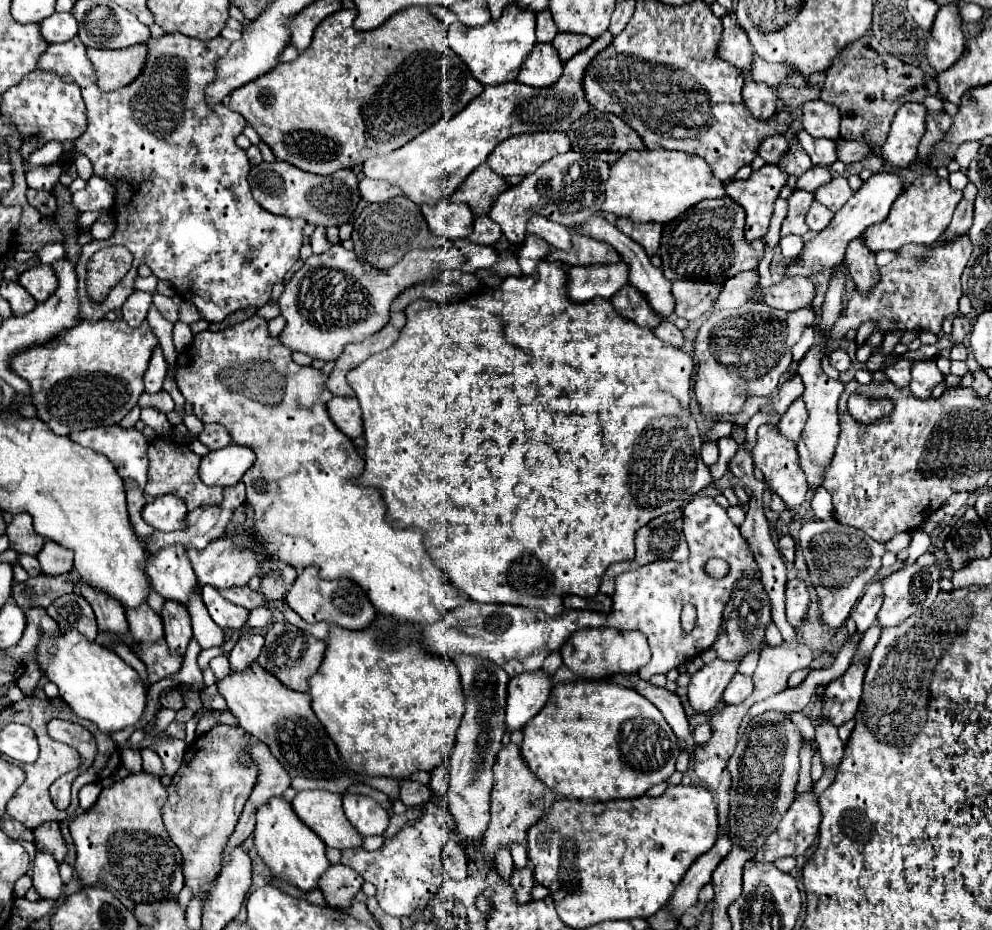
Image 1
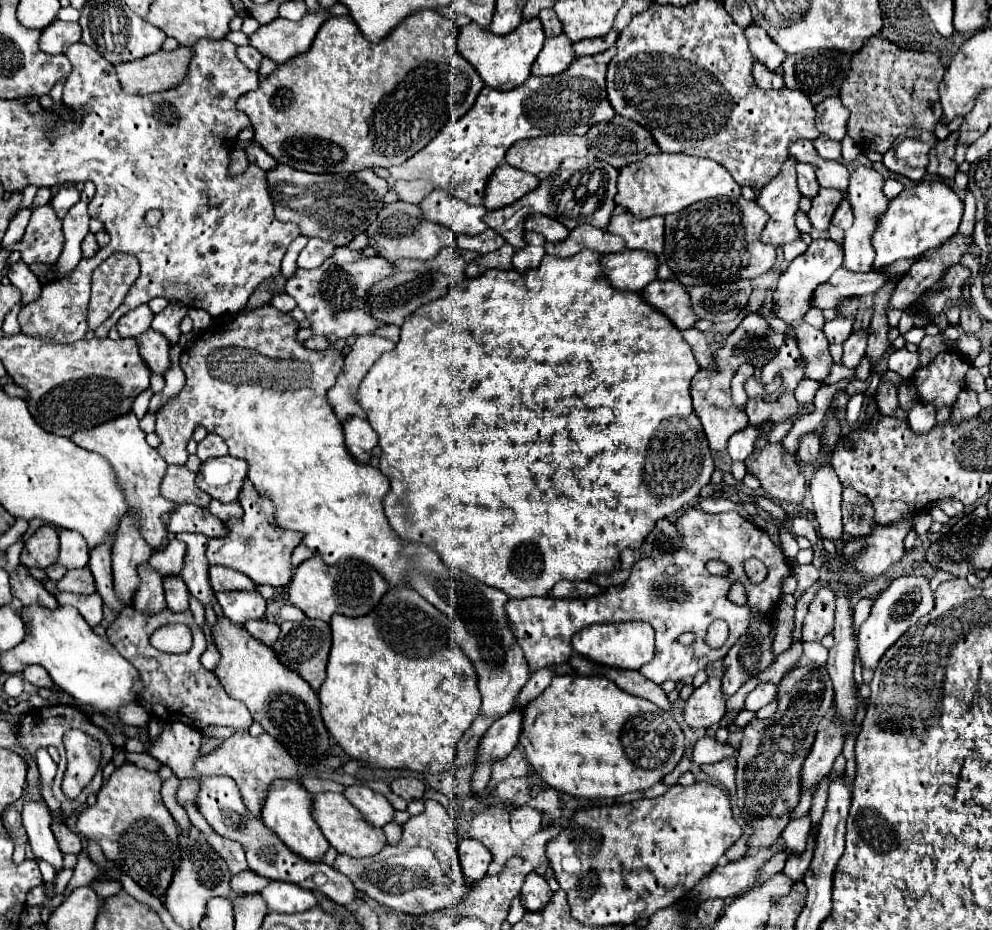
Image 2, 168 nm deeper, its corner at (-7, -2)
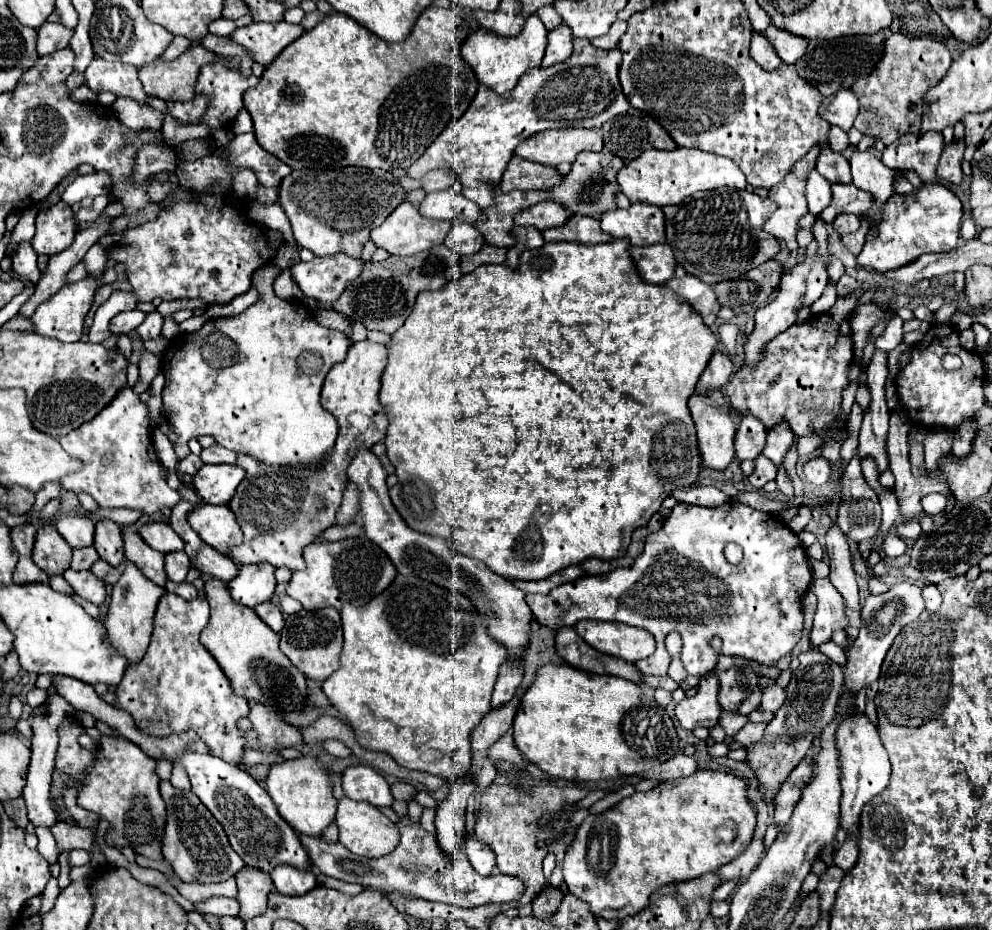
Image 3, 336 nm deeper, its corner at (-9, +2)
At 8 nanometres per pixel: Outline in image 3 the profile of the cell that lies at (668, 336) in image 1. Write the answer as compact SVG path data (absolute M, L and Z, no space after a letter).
M715 352L707 370L703 372L703 376L697 382L697 394L709 394L715 388L723 388L733 372L733 362L727 354Z

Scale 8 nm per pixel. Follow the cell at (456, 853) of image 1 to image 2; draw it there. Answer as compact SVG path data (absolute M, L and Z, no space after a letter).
M465 838L459 842L459 860L465 878L481 880L487 874L487 866L491 862L491 852L477 840Z

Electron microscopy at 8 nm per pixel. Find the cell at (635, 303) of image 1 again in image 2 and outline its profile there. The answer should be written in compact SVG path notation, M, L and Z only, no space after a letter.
M653 280L649 286L645 286L641 296L647 304L665 314L679 330L691 328L697 320L691 310L689 294L677 280Z

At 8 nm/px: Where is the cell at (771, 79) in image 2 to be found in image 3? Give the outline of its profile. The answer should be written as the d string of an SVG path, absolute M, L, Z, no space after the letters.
M753 32L751 36L751 58L765 70L777 70L781 64L781 58L775 54L771 42L763 38L763 32Z

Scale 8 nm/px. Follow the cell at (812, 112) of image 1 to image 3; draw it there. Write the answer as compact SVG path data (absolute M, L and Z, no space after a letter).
M839 90L839 94L823 98L819 106L819 116L829 124L843 128L845 132L853 126L857 112L859 112L859 100L851 90Z

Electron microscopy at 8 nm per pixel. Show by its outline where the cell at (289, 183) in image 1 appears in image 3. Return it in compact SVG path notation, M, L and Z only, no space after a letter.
M349 166L329 172L295 170L283 178L277 202L289 216L299 246L311 250L315 256L343 252L351 258L361 258L365 242L371 240L369 232L405 202L405 194L407 190L399 186L393 174Z

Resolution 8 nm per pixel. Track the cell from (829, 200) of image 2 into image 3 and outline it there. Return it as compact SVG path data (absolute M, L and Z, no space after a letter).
M833 184L833 202L821 212L821 218L831 224L835 216L847 214L865 214L871 208L871 194L867 190L859 190L855 184Z

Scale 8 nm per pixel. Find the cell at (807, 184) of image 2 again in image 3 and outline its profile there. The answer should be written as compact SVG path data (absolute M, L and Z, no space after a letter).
M819 172L809 174L807 200L809 200L809 212L813 216L819 216L831 204L831 184Z

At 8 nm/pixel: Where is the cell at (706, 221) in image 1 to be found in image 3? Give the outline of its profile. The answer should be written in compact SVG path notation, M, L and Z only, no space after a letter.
M717 188L709 192L697 192L685 198L681 204L663 208L667 244L673 248L677 264L683 266L687 274L697 276L705 284L731 280L781 252L779 240L771 238L771 234L763 230L763 224L773 210L775 206L769 198L761 198L747 190Z

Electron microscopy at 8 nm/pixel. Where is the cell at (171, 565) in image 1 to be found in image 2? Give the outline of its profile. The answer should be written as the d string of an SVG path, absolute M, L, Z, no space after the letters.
M173 538L167 542L165 548L153 552L153 556L149 558L149 566L157 570L163 578L179 576L183 570L183 562L185 562L185 550L187 546L179 542L177 538Z

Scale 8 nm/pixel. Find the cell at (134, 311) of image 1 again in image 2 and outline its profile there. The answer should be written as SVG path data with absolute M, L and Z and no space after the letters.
M145 304L145 306L137 306L137 308L129 310L125 316L121 316L121 320L117 322L119 336L121 336L121 338L139 336L139 334L143 334L145 330L149 330L151 320L153 320L151 308L149 308L147 304Z

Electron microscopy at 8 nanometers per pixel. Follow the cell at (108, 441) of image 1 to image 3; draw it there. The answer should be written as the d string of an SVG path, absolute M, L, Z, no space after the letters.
M127 386L127 390L103 410L103 414L97 414L91 422L59 438L67 454L83 462L79 474L67 474L61 478L63 488L87 492L107 508L135 508L143 510L147 516L157 514L161 506L173 508L181 496L177 490L171 490L161 476L161 462L155 456L147 424L147 406L139 400L133 388Z

